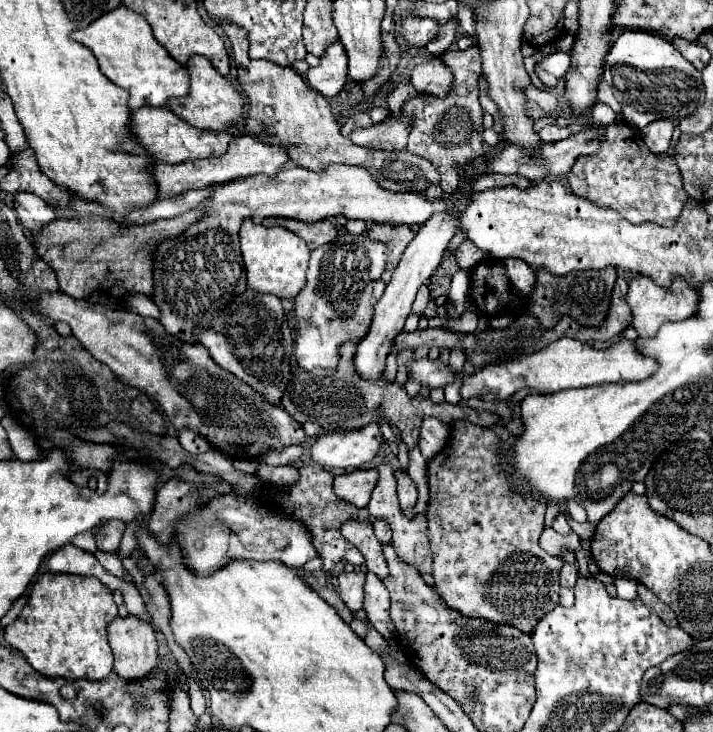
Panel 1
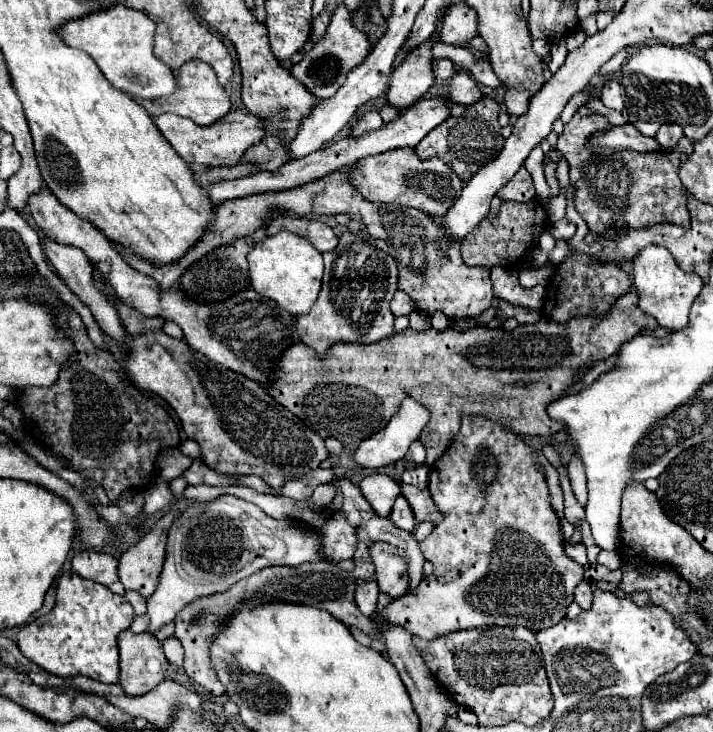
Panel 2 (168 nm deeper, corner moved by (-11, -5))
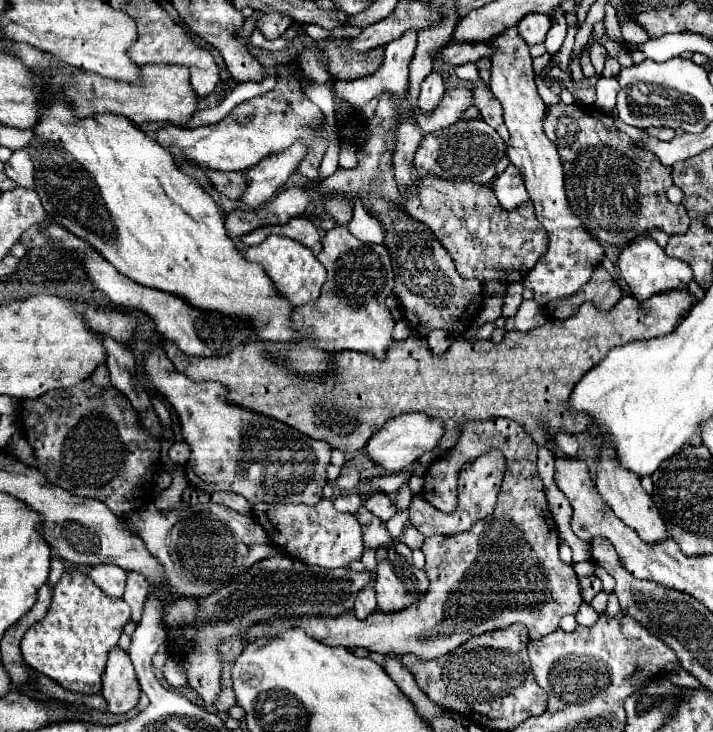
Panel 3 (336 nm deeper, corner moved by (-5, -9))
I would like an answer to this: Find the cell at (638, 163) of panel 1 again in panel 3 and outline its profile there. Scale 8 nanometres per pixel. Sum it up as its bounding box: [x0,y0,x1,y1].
[544,101,690,245]

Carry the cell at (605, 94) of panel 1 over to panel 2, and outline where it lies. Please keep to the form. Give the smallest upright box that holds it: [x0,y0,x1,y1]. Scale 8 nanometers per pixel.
[600,79,624,111]

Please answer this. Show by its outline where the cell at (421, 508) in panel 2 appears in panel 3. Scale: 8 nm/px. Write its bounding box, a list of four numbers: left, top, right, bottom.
[410,451,506,537]

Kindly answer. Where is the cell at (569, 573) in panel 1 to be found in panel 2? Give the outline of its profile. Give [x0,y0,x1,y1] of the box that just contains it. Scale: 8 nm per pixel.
[574,581,592,609]

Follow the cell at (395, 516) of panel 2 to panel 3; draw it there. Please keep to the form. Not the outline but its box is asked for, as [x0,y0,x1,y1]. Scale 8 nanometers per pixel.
[396,483,412,511]

